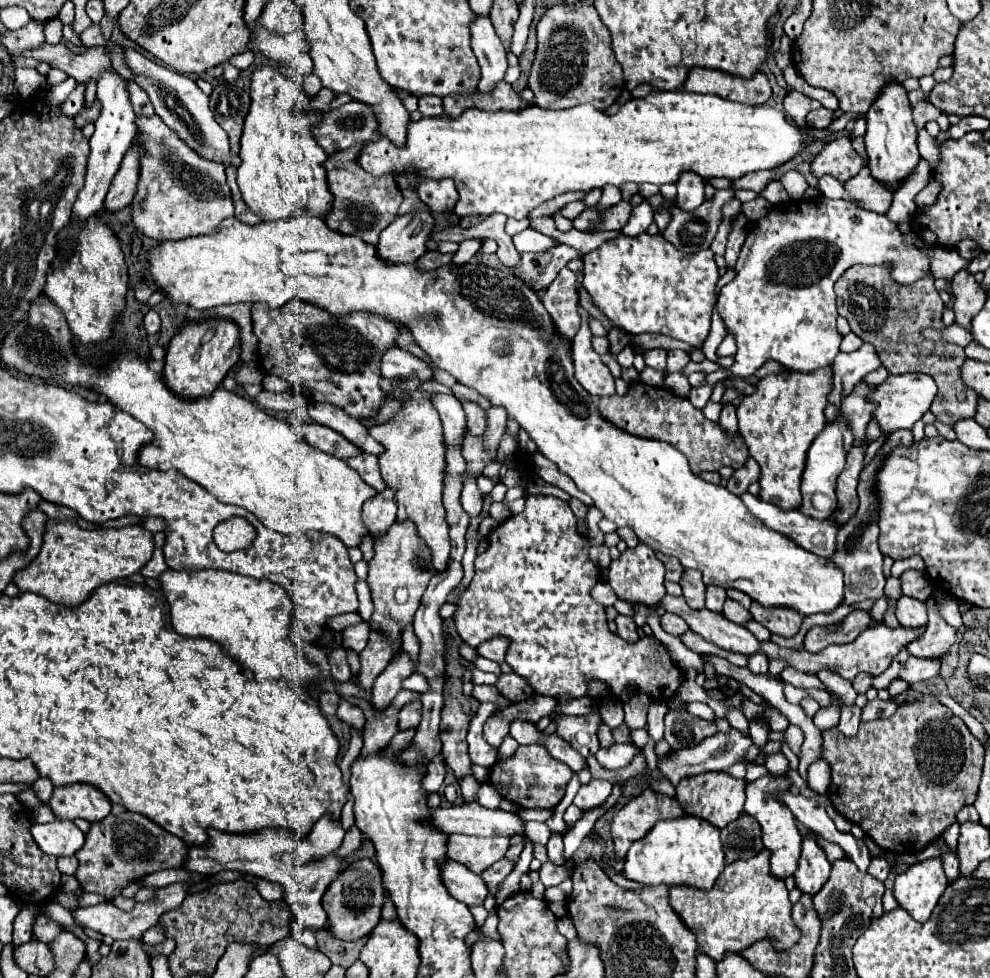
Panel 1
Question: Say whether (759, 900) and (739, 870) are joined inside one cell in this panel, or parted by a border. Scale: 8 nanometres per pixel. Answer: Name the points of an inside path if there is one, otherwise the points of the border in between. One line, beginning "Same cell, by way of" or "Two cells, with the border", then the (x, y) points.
Same cell, by way of (752, 884)

